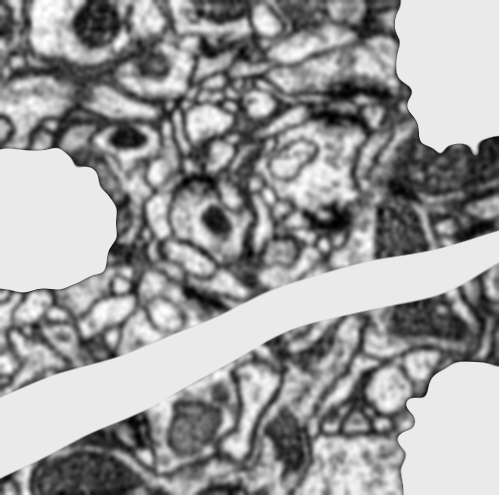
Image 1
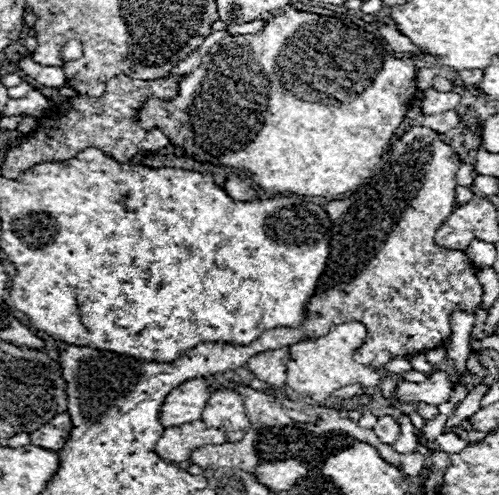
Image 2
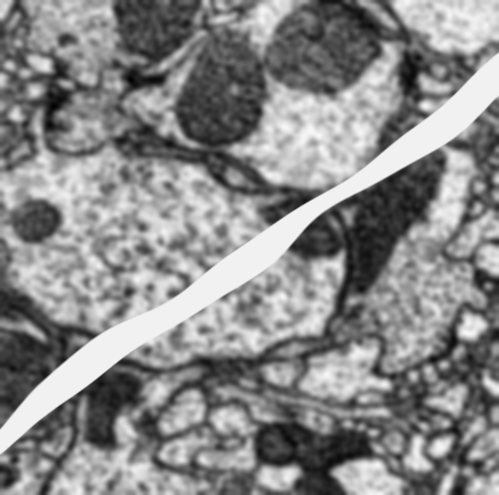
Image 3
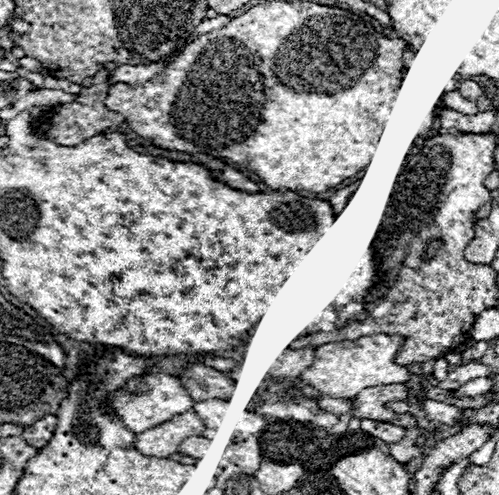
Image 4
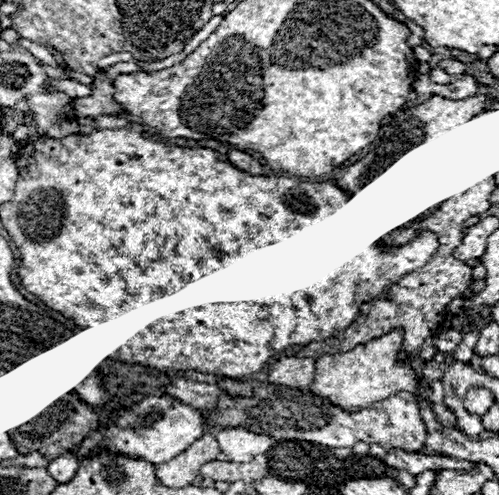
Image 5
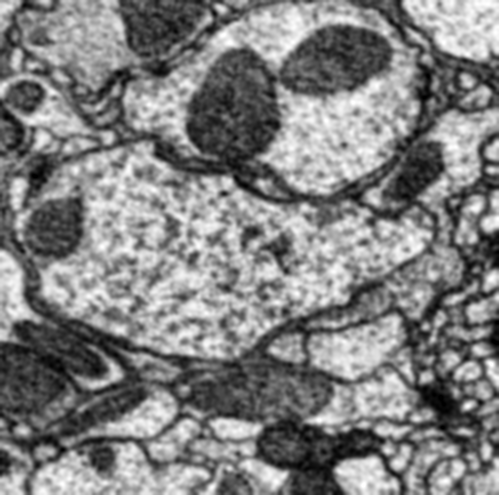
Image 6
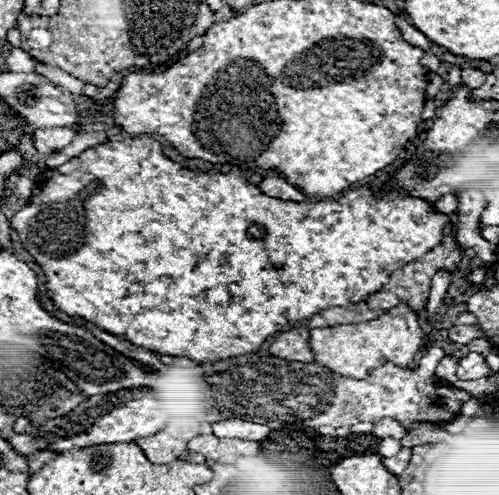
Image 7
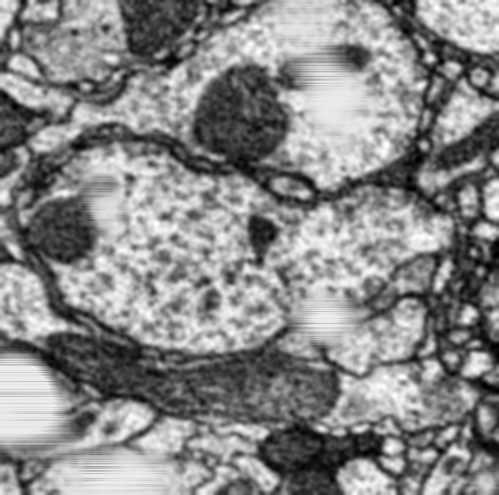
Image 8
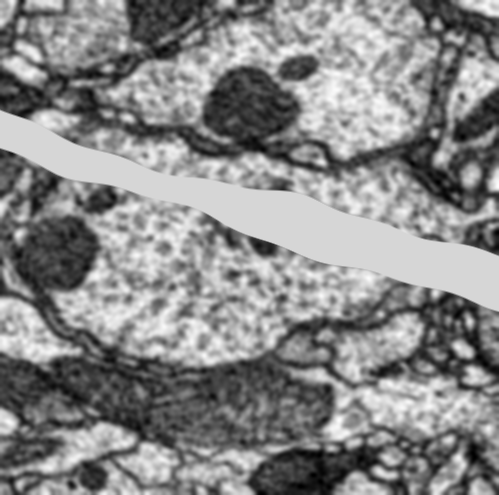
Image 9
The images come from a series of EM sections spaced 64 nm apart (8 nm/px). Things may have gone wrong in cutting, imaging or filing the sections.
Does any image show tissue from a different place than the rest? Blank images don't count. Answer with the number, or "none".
1

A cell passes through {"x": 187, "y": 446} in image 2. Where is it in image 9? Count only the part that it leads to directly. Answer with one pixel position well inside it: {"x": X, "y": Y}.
{"x": 154, "y": 463}

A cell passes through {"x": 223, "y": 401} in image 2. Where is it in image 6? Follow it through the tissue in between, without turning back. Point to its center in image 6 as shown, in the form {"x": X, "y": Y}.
{"x": 226, "y": 428}

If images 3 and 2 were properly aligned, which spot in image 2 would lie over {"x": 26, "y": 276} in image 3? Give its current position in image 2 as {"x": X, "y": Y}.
{"x": 38, "y": 292}

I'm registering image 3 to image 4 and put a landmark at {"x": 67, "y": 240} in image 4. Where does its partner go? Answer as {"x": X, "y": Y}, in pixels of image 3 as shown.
{"x": 83, "y": 242}

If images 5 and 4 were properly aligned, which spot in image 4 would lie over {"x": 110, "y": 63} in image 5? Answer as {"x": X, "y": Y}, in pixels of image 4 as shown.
{"x": 105, "y": 70}

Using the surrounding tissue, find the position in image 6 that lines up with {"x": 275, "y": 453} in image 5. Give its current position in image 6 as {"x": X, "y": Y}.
{"x": 265, "y": 435}

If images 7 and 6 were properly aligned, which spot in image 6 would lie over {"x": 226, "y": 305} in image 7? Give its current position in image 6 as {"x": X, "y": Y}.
{"x": 226, "y": 305}

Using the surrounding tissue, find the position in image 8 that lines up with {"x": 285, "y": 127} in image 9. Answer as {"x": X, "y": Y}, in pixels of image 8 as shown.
{"x": 278, "y": 147}

